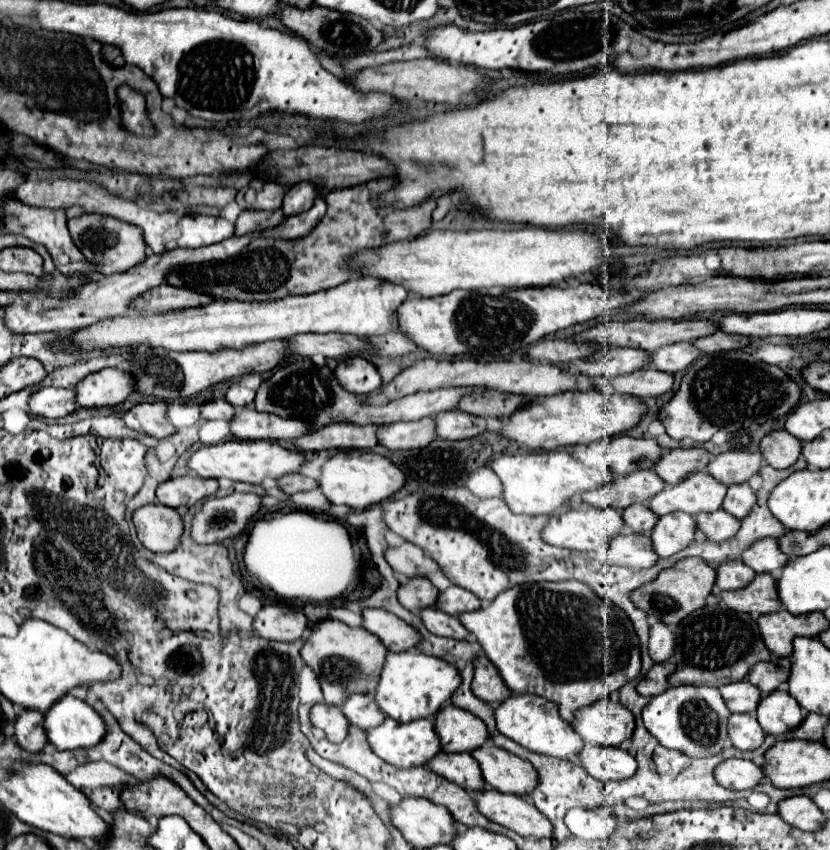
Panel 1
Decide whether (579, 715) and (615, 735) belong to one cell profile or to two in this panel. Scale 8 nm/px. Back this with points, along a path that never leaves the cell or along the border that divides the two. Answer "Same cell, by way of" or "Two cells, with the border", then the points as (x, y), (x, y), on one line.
Same cell, by way of (619, 727)

